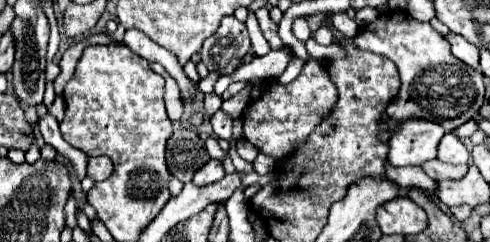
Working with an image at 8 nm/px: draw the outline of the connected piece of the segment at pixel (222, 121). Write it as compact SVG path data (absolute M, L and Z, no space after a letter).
M222 109L216 111L216 113L210 117L210 123L212 123L214 133L216 133L220 139L226 139L226 141L232 139L232 117L226 115L226 113L222 113Z

